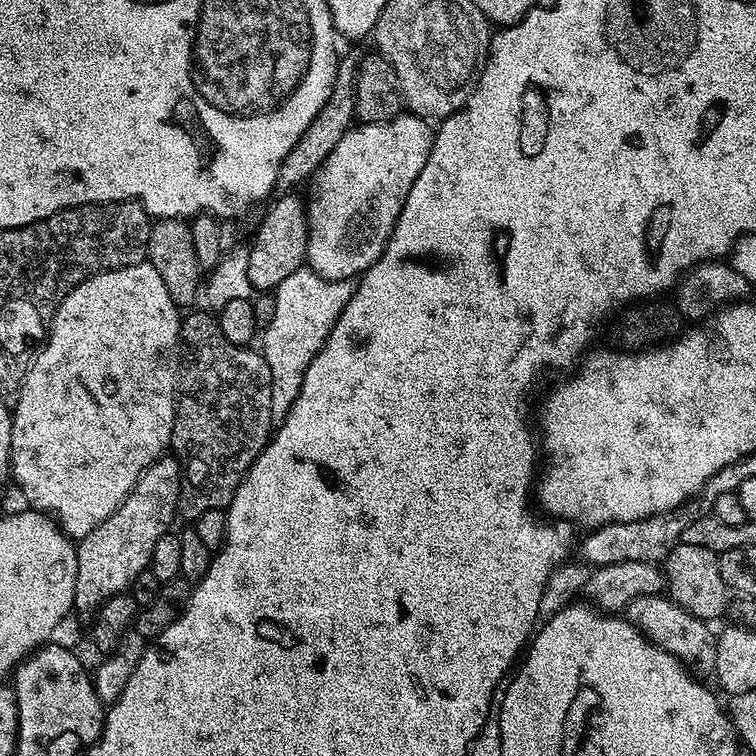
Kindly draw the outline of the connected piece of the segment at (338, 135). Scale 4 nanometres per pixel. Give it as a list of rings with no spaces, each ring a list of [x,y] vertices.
[[[348,54],[339,59],[336,67],[335,81],[332,84],[330,98],[322,106],[322,110],[315,116],[313,122],[307,127],[290,154],[283,159],[279,167],[276,188],[282,192],[290,192],[300,182],[304,183],[320,168],[322,161],[334,150],[334,146],[341,141],[349,128],[353,127],[356,112],[356,78],[359,68],[359,55]]]

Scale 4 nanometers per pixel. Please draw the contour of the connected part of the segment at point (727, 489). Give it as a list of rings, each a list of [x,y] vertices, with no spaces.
[[[738,460],[722,466],[718,474],[714,474],[704,483],[704,489],[696,493],[692,499],[675,508],[673,512],[659,512],[657,516],[648,516],[644,520],[634,522],[617,522],[617,524],[603,524],[600,528],[591,529],[584,541],[579,541],[578,556],[588,563],[588,566],[601,568],[610,566],[614,562],[650,562],[660,564],[668,559],[670,550],[674,550],[680,543],[682,530],[690,526],[699,516],[711,513],[714,502],[721,494],[738,492],[742,482],[750,478],[750,472],[738,472]]]

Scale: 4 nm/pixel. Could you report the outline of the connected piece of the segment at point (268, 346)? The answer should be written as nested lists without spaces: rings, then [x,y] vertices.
[[[302,266],[290,274],[274,290],[276,305],[272,308],[272,317],[268,320],[268,329],[263,329],[264,345],[262,351],[270,366],[270,406],[273,421],[283,420],[285,414],[294,406],[302,390],[302,378],[314,362],[318,350],[326,342],[330,330],[338,322],[346,302],[354,298],[356,280],[327,280],[319,276],[313,268]]]

